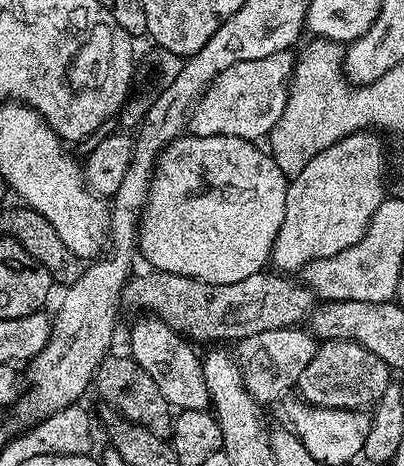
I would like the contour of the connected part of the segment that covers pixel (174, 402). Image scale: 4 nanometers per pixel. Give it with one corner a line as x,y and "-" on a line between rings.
141,315
129,329
129,349
133,361
155,379
155,387
163,391
174,410
209,409
209,388
199,364
199,357
189,350
190,342
174,331
160,317

